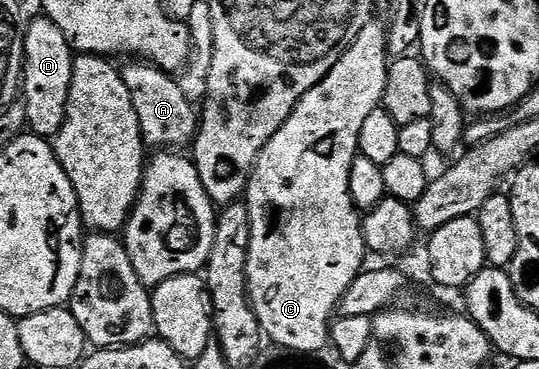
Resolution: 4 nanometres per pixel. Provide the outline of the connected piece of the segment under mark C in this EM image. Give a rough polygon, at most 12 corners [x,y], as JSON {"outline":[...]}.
{"outline":[[369,22],[255,162],[247,297],[287,351],[328,346],[368,258],[349,193],[380,110]]}

